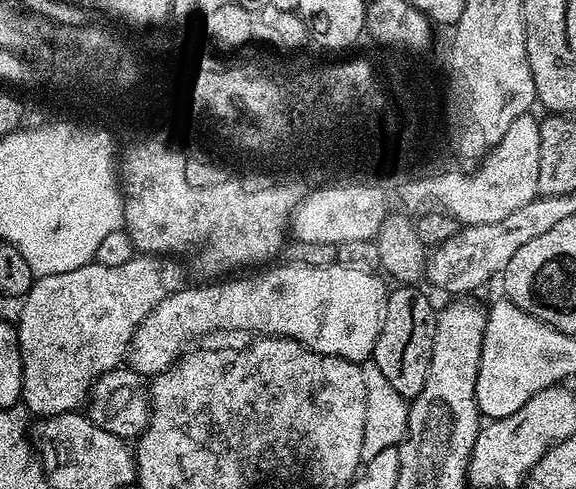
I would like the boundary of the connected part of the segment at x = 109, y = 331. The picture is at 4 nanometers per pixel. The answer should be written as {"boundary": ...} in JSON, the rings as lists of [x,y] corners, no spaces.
{"boundary":[[[136,254],[132,256],[129,262],[125,262],[125,266],[101,266],[94,262],[87,263],[79,269],[69,270],[68,273],[49,274],[48,276],[40,276],[36,279],[32,288],[27,291],[26,296],[22,297],[21,304],[23,309],[19,312],[19,320],[17,319],[17,327],[19,330],[19,349],[21,350],[21,358],[23,359],[23,398],[22,403],[25,405],[28,413],[34,414],[36,417],[46,418],[56,416],[57,414],[65,414],[66,412],[74,412],[82,409],[88,403],[89,397],[92,395],[95,381],[102,376],[120,367],[126,361],[129,345],[133,334],[141,326],[141,322],[153,309],[162,302],[166,296],[172,296],[184,287],[183,272],[179,269],[179,264],[175,258],[164,258],[161,256],[153,256],[150,254]]]}

